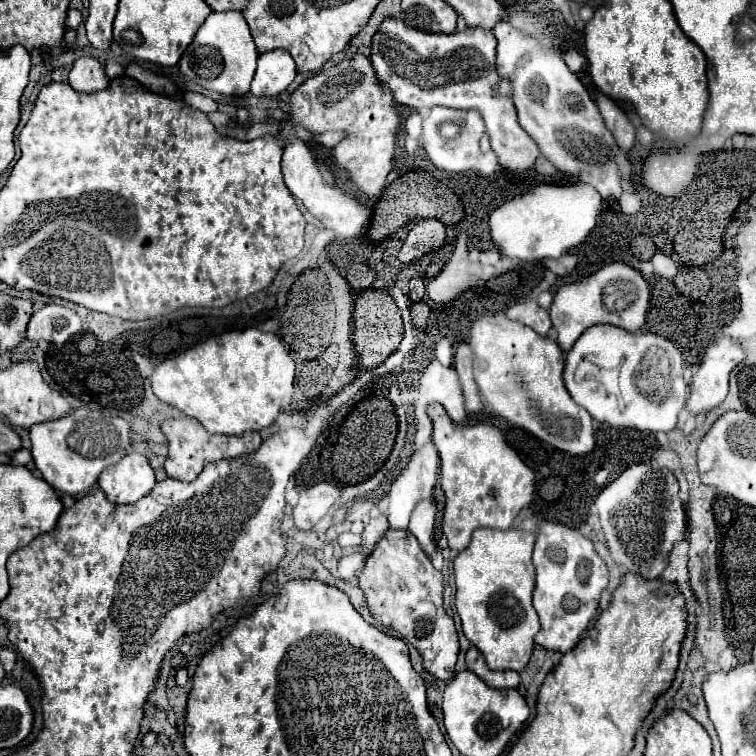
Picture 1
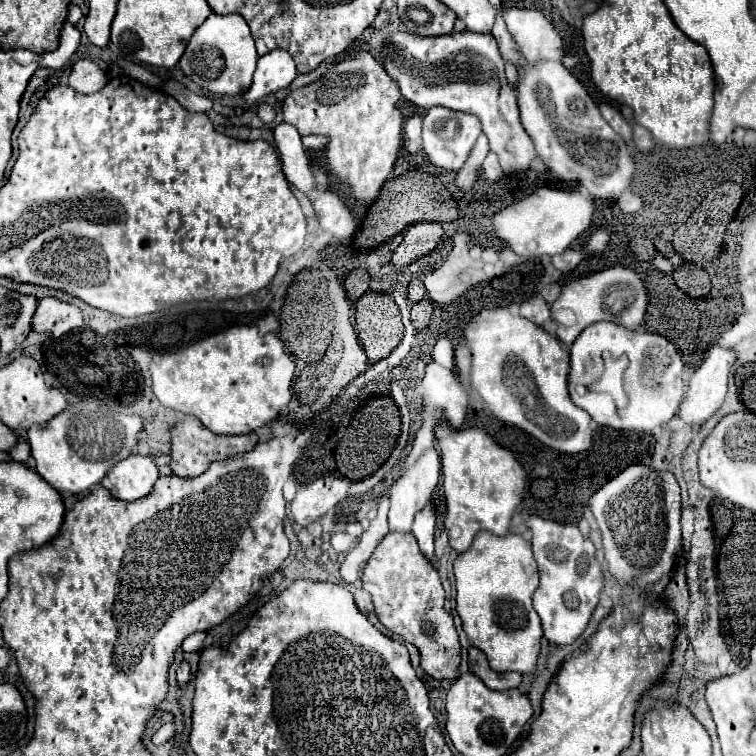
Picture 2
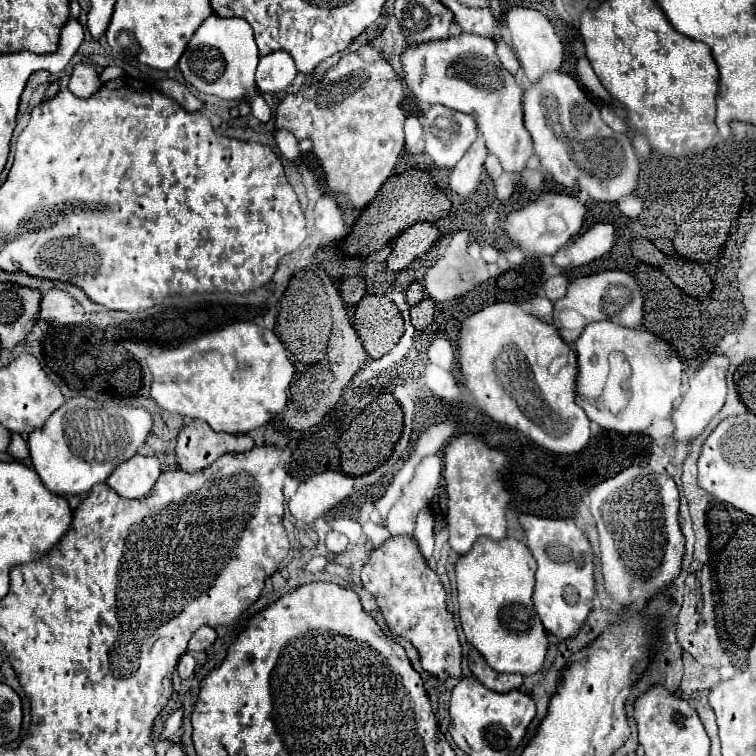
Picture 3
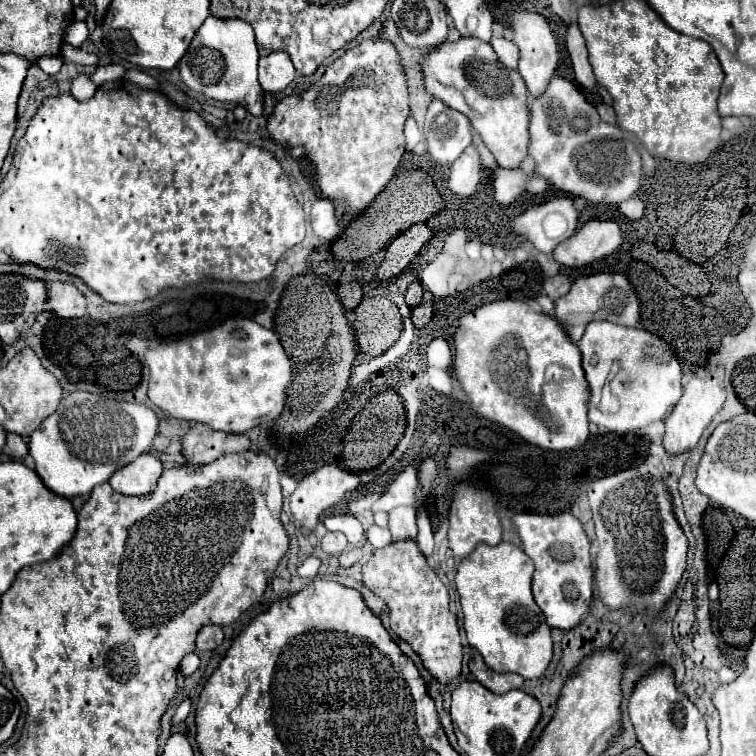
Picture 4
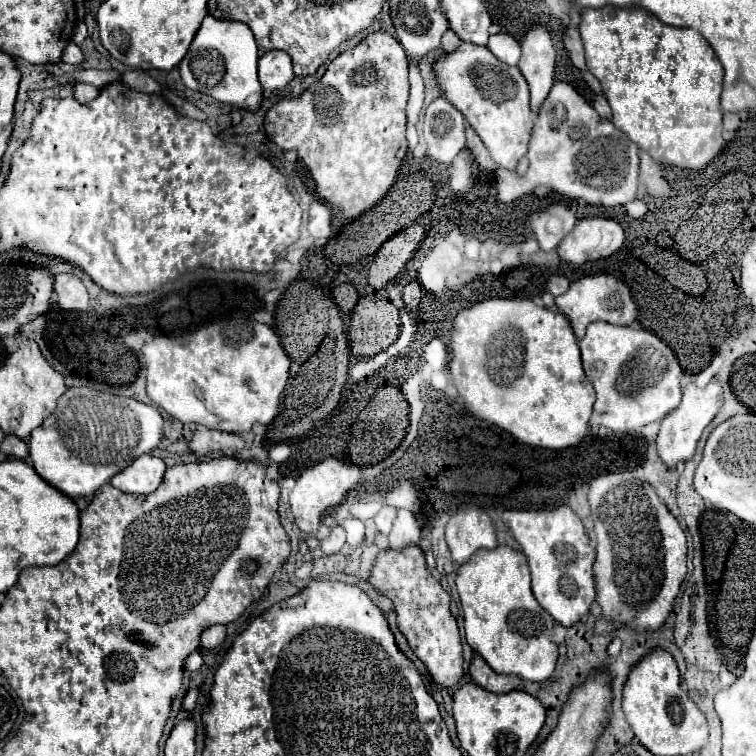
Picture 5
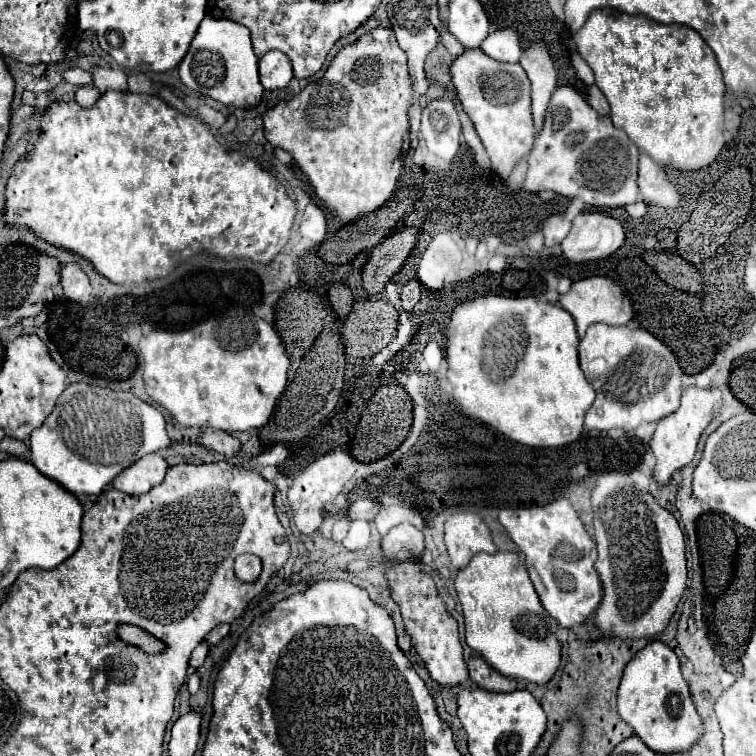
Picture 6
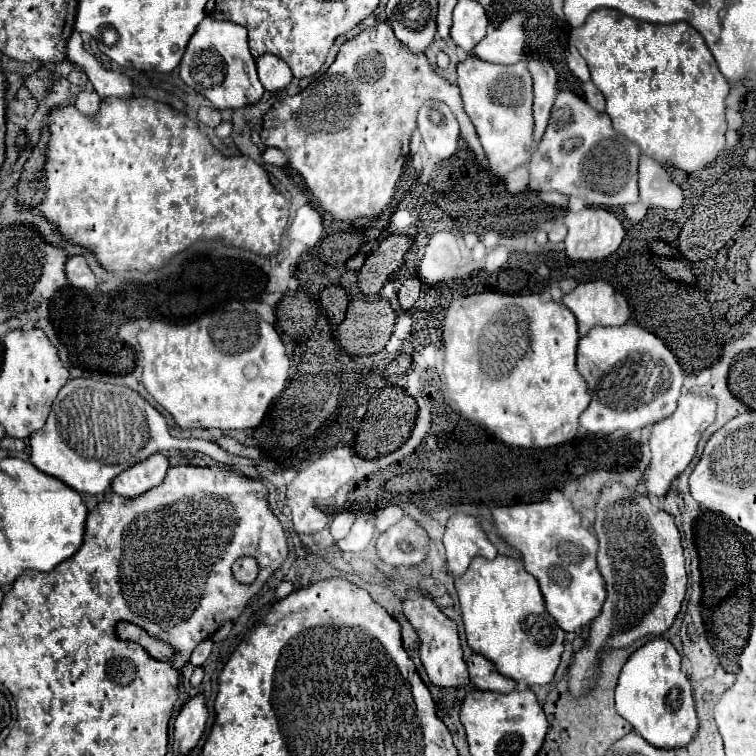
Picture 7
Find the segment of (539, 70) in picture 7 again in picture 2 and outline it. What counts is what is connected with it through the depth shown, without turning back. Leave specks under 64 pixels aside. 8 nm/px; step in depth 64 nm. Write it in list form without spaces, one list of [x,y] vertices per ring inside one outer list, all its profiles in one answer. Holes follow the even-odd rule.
[[[510,8],[502,16],[526,60],[562,60],[562,40],[542,12]]]

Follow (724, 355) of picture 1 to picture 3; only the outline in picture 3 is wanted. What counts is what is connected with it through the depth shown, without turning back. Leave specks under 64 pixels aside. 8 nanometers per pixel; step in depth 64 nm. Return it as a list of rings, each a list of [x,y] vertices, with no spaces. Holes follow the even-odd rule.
[[[712,352],[710,358],[702,364],[702,368],[690,378],[688,382],[688,392],[682,396],[680,404],[672,412],[672,420],[676,424],[674,440],[694,440],[706,424],[712,420],[712,416],[724,406],[726,400],[726,372],[728,372],[728,358]]]

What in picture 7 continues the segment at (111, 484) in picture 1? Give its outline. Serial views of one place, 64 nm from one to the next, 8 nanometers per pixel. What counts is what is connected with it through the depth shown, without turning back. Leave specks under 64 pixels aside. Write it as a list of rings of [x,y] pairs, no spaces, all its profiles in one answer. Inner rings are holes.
[[[154,454],[146,458],[146,462],[138,462],[138,466],[128,468],[114,478],[112,490],[120,496],[140,496],[164,480],[168,466],[166,456]]]

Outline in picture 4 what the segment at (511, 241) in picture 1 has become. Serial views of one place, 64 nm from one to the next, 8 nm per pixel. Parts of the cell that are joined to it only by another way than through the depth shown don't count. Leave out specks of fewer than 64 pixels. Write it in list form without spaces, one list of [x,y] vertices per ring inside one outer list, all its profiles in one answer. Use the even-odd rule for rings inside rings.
[[[568,196],[532,206],[512,220],[512,230],[544,254],[552,254],[560,242],[574,234],[576,226],[578,210]]]

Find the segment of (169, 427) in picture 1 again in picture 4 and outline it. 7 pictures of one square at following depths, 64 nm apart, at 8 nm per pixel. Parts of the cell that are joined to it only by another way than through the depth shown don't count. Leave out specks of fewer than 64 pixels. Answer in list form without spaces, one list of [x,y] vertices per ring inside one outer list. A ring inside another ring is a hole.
[[[192,424],[182,436],[182,454],[188,464],[204,466],[228,452],[244,452],[252,446],[250,438],[212,430],[206,424]]]

